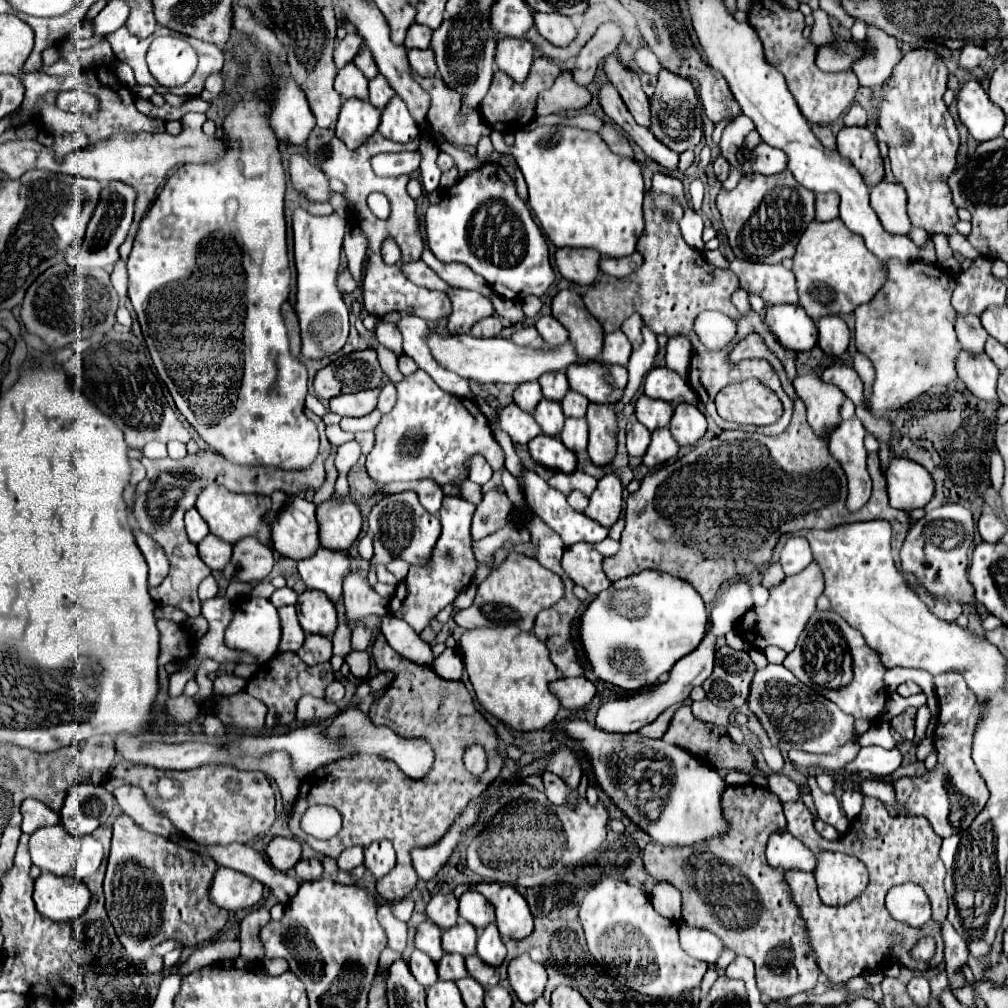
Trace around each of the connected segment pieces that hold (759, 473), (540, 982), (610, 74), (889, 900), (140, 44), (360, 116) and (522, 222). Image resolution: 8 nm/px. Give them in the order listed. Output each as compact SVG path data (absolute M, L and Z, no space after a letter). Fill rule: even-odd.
M796 399L792 421L784 433L768 437L768 435L746 433L746 431L722 431L718 437L692 447L692 451L686 453L684 457L666 463L658 471L646 475L640 483L640 489L626 499L626 511L624 511L626 527L620 539L622 547L614 557L604 559L604 573L608 575L610 581L618 581L622 577L640 573L644 569L664 571L688 581L700 593L704 603L712 603L722 581L738 575L748 575L752 569L770 563L772 549L776 545L776 533L786 535L812 527L830 529L842 523L872 521L872 519L884 519L892 523L892 545L894 545L892 553L896 565L900 565L898 553L906 539L910 517L908 513L892 509L888 505L886 481L884 481L884 471L878 453L868 455L868 473L874 483L872 497L860 511L850 513L846 509L846 487L844 487L842 467L832 457L828 449L828 441L818 437L812 431L812 427L808 427L806 407L800 399Z
M520 955L508 965L508 981L522 1003L534 1003L546 987L546 969L528 955Z
M616 53L606 57L604 71L606 71L606 77L610 79L610 83L618 89L622 101L626 103L626 107L632 113L632 117L636 119L636 123L650 129L650 99L646 97L646 93L640 87L638 73L628 71L618 61Z
M908 882L892 887L886 895L886 909L898 921L904 921L912 927L922 927L932 921L932 907L924 890Z
M120 27L118 31L114 33L108 33L106 39L108 43L112 45L116 57L124 63L128 63L132 69L134 69L134 75L136 75L136 83L138 85L152 85L156 89L156 93L166 93L166 87L160 87L158 81L152 77L152 73L148 71L148 65L146 65L146 51L150 47L150 41L156 39L156 37L162 37L162 35L176 35L176 31L170 31L166 27L158 27L154 31L152 37L148 39L138 39L134 37L126 27Z
M346 99L338 117L336 137L350 149L360 147L380 125L380 111L368 101Z
M484 163L474 173L462 177L454 187L446 191L438 205L428 207L424 221L428 247L438 261L468 265L474 273L482 275L492 285L492 289L504 299L522 301L528 295L542 297L554 281L554 271L548 259L548 243L540 227L534 223L530 209L518 195L514 181L504 173L498 163Z

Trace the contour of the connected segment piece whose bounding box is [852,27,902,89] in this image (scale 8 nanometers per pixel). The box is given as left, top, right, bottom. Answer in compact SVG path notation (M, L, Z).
M868 27L868 41L874 45L874 53L864 55L854 63L854 73L862 87L880 89L892 75L894 65L902 59L902 51L896 45L896 39L886 35L876 27Z

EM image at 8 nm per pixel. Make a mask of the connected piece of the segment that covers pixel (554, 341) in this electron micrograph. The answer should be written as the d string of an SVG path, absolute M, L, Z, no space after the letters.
M540 317L534 325L548 347L558 347L568 341L568 331L554 317Z

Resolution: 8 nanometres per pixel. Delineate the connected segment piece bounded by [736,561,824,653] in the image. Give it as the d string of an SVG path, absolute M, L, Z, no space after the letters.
M810 563L804 571L800 571L798 575L786 577L782 585L778 585L776 589L770 591L770 599L764 607L754 607L752 609L752 621L746 617L738 623L738 631L744 633L746 641L758 649L766 649L768 645L776 645L780 649L784 649L786 653L790 653L796 647L796 639L800 637L800 633L804 631L808 619L816 613L816 601L824 591L824 577L820 567L814 563Z

